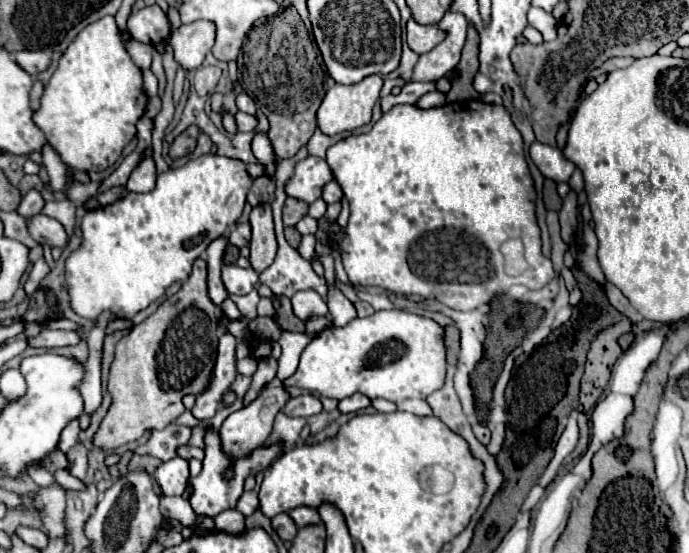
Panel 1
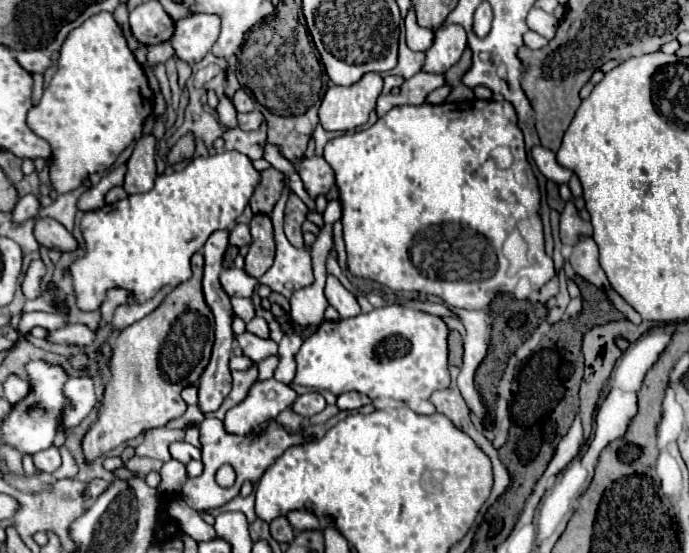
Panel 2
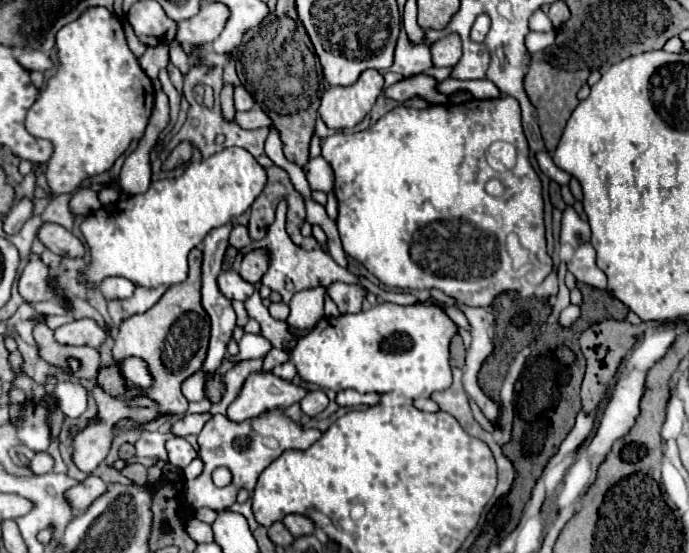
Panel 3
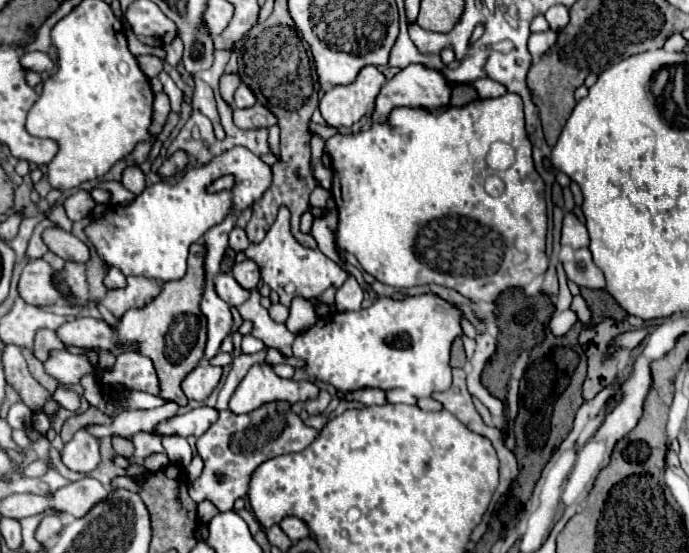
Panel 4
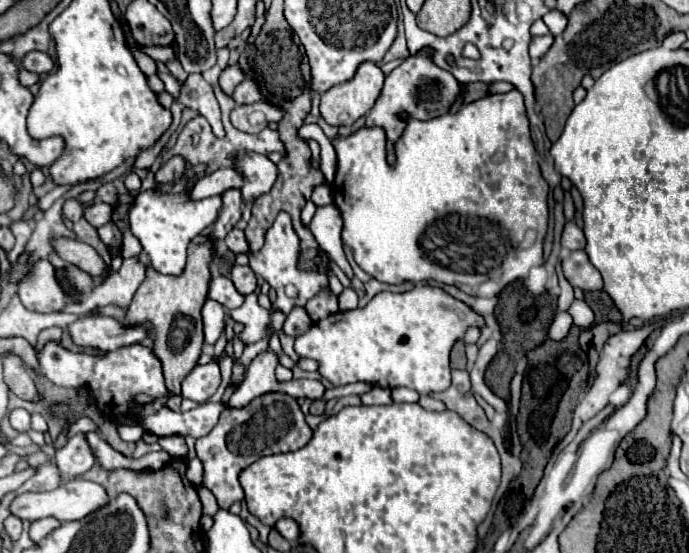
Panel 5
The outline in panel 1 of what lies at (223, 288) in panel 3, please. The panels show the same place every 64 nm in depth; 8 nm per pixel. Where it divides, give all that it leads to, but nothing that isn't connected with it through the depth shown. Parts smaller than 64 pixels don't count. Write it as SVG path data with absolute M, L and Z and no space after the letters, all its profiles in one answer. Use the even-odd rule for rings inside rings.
M228 264L222 266L222 282L228 294L250 294L258 284L258 274L252 268L244 270L236 264Z

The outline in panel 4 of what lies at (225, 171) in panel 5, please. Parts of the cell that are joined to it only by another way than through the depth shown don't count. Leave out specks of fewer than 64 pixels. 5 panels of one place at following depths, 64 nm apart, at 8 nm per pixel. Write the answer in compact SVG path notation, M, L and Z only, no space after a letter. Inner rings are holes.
M220 176L212 184L208 184L208 192L222 192L222 190L232 190L234 188L234 176Z

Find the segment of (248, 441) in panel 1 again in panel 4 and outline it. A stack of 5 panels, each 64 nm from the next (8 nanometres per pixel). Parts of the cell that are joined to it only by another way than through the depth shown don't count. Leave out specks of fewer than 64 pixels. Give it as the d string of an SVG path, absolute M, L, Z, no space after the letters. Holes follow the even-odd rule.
M268 362L254 364L236 392L230 398L230 410L236 414L252 412L254 408L262 406L264 402L272 400L310 400L316 398L320 388L313 381L278 378Z

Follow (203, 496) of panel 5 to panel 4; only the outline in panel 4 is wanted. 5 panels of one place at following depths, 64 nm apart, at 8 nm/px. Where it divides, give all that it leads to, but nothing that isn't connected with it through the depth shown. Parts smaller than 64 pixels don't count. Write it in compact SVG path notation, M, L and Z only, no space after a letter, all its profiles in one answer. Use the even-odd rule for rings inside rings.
M202 500L198 504L198 516L200 516L202 522L210 522L216 514L218 514L218 508L210 500Z

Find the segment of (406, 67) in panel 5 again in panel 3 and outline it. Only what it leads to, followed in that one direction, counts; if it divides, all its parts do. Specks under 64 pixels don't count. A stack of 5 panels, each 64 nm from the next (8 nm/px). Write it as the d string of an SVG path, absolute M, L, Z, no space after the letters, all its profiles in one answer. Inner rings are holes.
M412 74L412 76L406 76L400 82L388 86L384 90L384 98L396 100L396 102L422 98L428 104L446 104L448 96L442 94L436 86L438 86L436 78L432 78L428 74Z

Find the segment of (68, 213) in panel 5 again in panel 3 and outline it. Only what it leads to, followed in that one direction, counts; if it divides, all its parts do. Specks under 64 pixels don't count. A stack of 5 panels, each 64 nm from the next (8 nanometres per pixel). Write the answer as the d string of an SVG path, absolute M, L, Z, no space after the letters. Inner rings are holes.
M80 188L72 194L72 200L70 200L70 212L74 216L88 216L90 212L96 212L102 204L98 202L98 196L94 190L90 188Z

